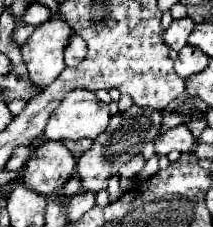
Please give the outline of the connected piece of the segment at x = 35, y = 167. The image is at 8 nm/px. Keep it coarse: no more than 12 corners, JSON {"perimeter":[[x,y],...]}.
{"perimeter":[[43,141],[23,185],[53,195],[75,173],[61,141]]}

